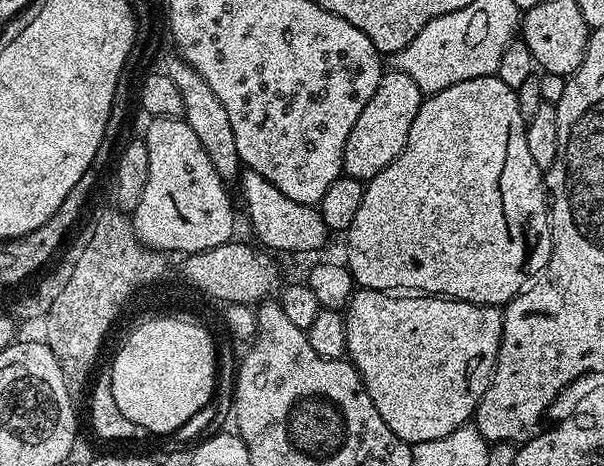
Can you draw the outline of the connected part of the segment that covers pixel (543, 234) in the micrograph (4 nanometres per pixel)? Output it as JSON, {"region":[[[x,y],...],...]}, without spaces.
{"region":[[[494,75],[465,79],[465,83],[453,83],[453,87],[445,87],[445,91],[430,94],[417,111],[413,127],[409,127],[409,139],[401,155],[397,155],[397,159],[393,159],[393,163],[389,163],[385,171],[364,184],[361,207],[351,226],[345,230],[345,264],[351,270],[351,278],[355,280],[356,286],[384,291],[414,291],[419,295],[438,295],[449,297],[452,301],[468,301],[474,305],[496,307],[506,306],[507,302],[523,292],[532,280],[542,273],[551,254],[551,219],[545,192],[545,177],[529,155],[529,147],[525,143],[526,130],[521,107],[517,107],[515,90],[501,83],[501,79]]]}

